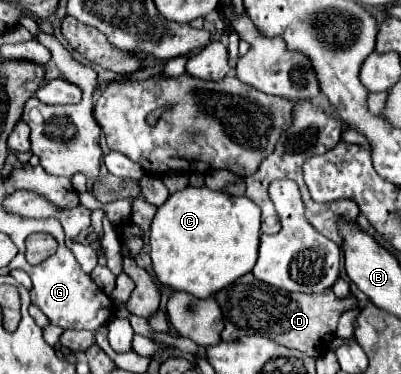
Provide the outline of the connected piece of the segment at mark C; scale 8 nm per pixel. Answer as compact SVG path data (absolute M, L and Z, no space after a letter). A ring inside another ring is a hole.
M186 187L158 207L152 221L150 257L156 279L172 291L212 297L250 273L258 259L260 207L248 197L230 197L208 187Z

